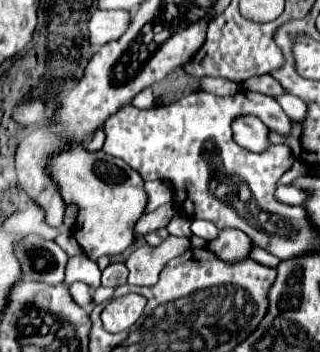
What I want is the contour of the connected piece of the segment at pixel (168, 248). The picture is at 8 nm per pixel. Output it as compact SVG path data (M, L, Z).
M169 235L160 247L138 247L126 261L130 269L128 283L130 285L154 285L158 281L158 273L166 267L166 263L184 251L190 249L188 237Z

